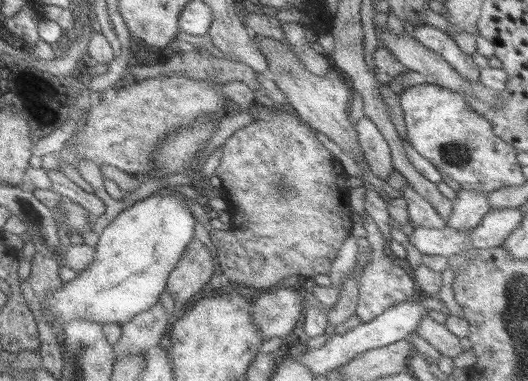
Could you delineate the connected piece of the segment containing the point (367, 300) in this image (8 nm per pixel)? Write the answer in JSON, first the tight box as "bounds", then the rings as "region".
{"bounds":[350,212,414,323],"region":[[[364,212],[362,226],[366,231],[365,238],[369,243],[369,262],[363,267],[354,267],[350,274],[353,275],[358,284],[358,299],[353,315],[360,323],[366,323],[380,315],[388,307],[411,299],[412,291],[414,291],[414,280],[404,263],[397,262],[383,254],[383,237],[378,226],[374,223],[373,217],[368,212]]]}

